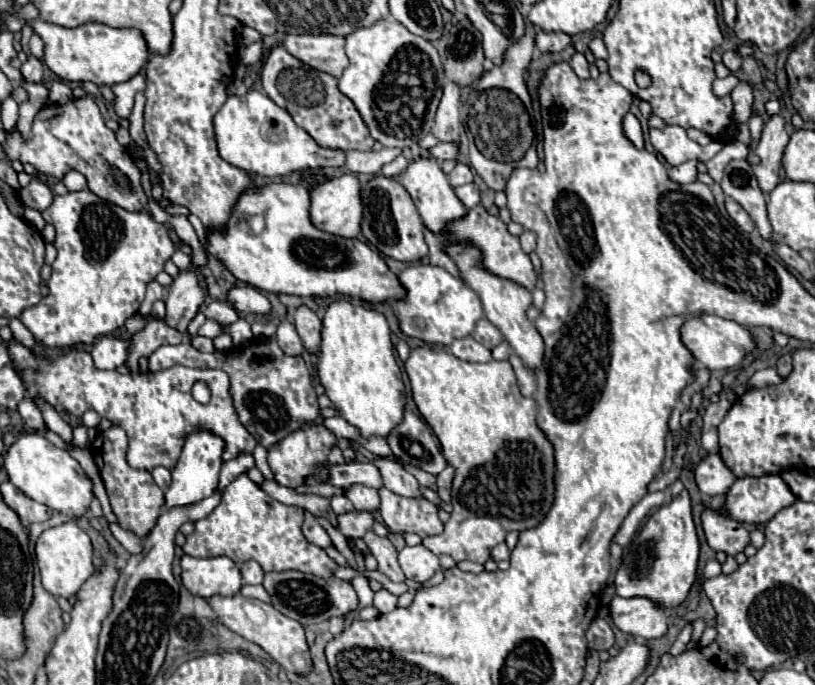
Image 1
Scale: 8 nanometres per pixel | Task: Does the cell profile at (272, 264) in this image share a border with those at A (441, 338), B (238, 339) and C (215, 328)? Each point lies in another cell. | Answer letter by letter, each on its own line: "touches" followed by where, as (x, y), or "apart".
A: touches (402, 287)
B: apart
C: apart

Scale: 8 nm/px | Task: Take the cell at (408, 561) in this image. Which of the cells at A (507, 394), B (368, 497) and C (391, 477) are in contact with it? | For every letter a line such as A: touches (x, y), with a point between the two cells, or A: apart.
A: touches (429, 550)
B: apart
C: apart

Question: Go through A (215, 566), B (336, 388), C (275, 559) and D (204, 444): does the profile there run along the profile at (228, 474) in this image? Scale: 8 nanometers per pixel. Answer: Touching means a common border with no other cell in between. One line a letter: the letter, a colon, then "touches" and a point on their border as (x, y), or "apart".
A: apart
B: apart
C: touches (233, 480)
D: touches (219, 473)

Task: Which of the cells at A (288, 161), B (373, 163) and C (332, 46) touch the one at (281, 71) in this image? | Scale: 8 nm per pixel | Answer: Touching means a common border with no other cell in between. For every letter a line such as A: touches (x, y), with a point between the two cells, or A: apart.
A: touches (298, 124)
B: touches (359, 150)
C: touches (305, 63)

